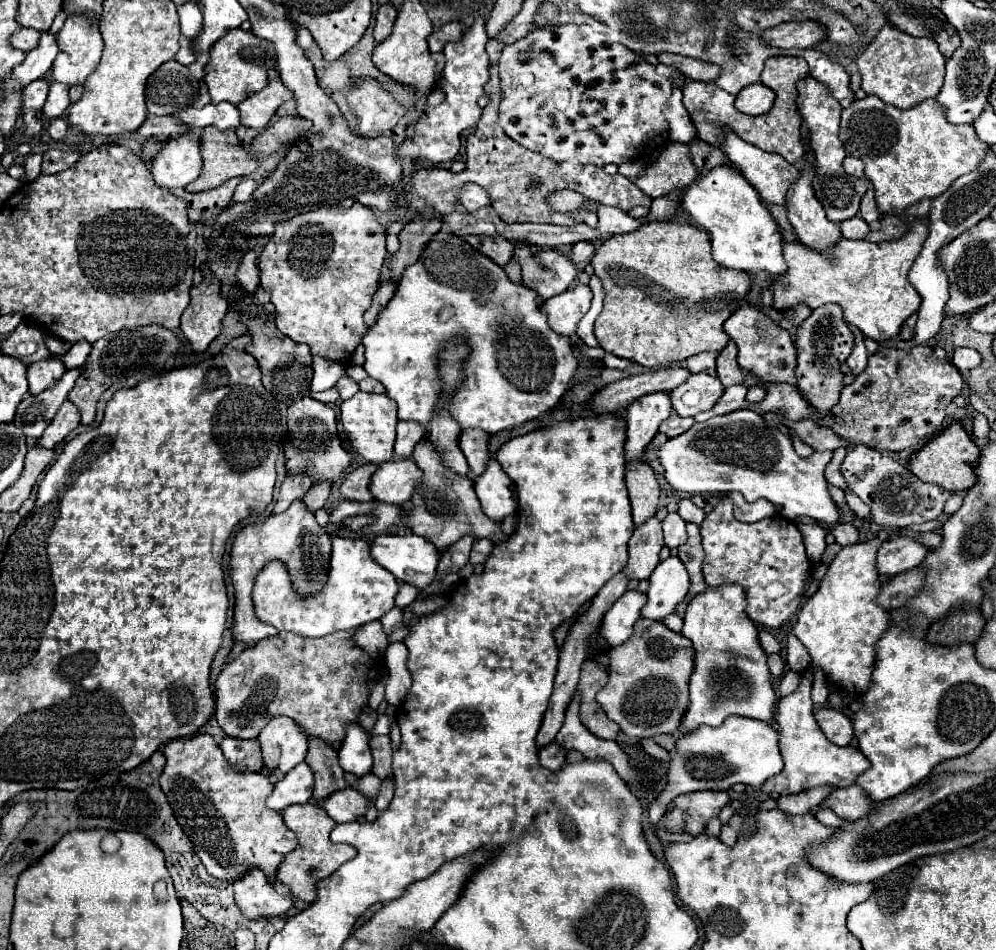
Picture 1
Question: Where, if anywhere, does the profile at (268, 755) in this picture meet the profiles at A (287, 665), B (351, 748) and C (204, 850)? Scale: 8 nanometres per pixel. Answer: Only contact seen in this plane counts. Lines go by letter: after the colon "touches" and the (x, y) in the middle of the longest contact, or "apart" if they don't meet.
A: touches (286, 716)
B: apart
C: touches (268, 776)

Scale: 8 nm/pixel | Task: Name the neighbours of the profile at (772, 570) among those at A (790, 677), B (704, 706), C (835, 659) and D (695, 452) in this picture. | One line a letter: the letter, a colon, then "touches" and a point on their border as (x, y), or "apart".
A: apart
B: touches (743, 593)
C: touches (799, 606)
D: touches (785, 518)

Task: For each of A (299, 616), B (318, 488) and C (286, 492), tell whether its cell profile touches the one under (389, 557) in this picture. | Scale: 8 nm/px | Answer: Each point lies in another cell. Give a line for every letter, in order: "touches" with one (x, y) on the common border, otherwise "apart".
A: touches (380, 564)
B: apart
C: apart

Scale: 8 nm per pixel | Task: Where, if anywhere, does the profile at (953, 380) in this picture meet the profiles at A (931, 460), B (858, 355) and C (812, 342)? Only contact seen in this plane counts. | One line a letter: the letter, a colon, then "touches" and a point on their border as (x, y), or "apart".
A: touches (928, 441)
B: touches (864, 367)
C: touches (836, 403)

